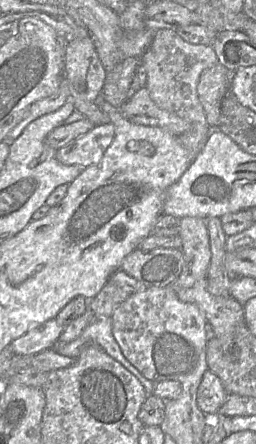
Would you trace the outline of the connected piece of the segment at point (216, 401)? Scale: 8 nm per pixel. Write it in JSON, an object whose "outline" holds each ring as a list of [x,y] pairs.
{"outline":[[[209,369],[204,373],[197,391],[197,405],[208,417],[216,417],[229,393],[219,377]]]}

